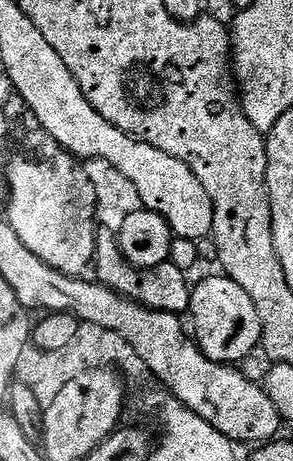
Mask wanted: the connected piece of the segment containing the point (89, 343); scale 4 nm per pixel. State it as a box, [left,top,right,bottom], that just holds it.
[17,323,133,408]

